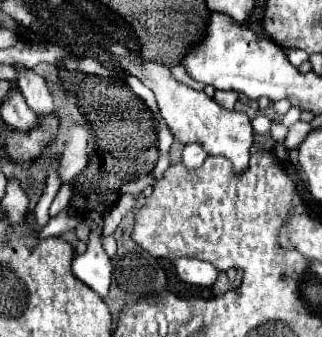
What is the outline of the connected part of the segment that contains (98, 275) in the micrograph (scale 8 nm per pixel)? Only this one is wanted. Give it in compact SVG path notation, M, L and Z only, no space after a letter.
M91 232L85 254L77 254L71 262L71 272L85 282L91 290L95 290L101 298L109 292L111 284L111 260L101 246L101 232Z

